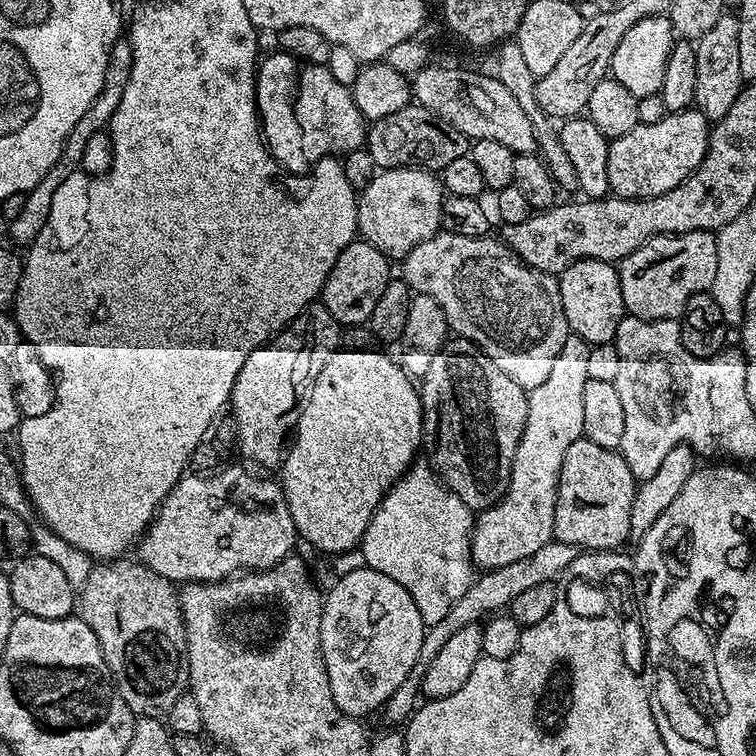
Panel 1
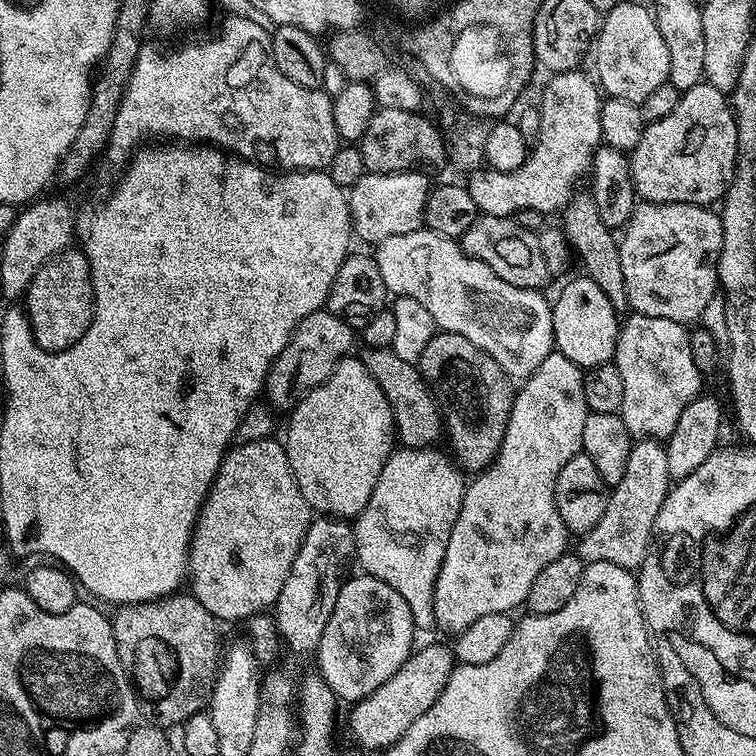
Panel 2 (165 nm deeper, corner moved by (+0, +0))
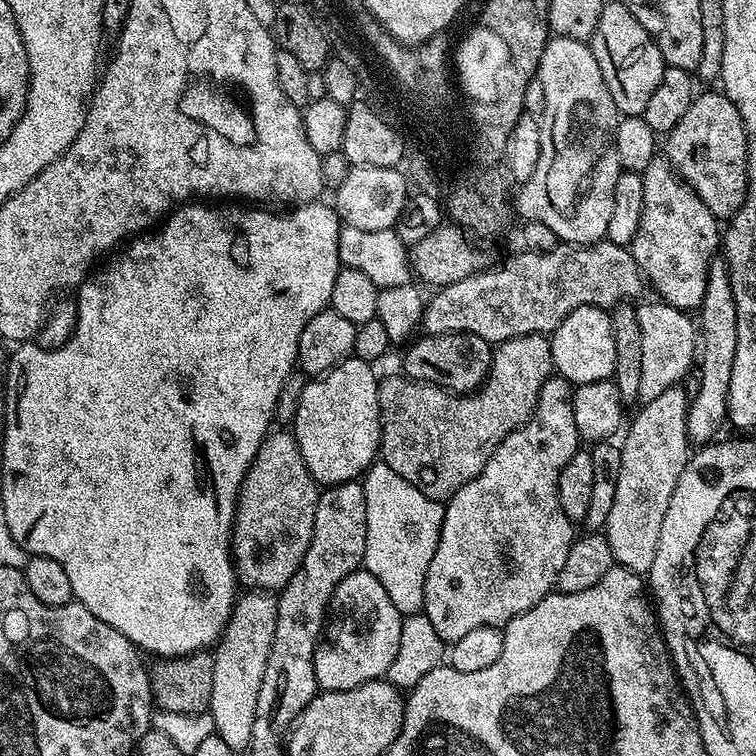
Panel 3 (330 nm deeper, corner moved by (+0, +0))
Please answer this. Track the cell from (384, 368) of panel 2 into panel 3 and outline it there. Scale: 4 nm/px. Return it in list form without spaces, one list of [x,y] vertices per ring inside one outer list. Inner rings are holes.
[[[547,335],[516,336],[495,345],[492,365],[484,383],[471,394],[457,394],[426,384],[403,374],[388,376],[379,381],[380,386],[380,451],[379,459],[394,474],[402,474],[410,486],[418,486],[431,500],[447,502],[466,482],[470,482],[490,462],[490,454],[514,430],[518,430],[532,416],[542,386],[553,375],[552,342]]]

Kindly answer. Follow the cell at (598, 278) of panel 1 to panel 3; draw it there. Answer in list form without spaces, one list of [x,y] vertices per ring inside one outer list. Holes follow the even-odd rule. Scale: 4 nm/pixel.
[[[582,306],[566,318],[550,333],[552,342],[552,367],[569,384],[598,382],[611,377],[615,369],[614,330],[611,318],[605,309]]]

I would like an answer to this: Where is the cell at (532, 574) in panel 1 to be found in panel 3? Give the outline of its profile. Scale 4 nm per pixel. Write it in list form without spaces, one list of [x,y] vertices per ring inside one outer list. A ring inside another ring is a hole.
[[[683,387],[667,388],[658,398],[647,401],[644,409],[627,425],[623,433],[624,444],[619,445],[622,470],[618,470],[618,490],[614,494],[614,506],[610,506],[610,518],[606,518],[602,532],[607,536],[615,563],[637,574],[646,574],[654,566],[654,554],[658,554],[658,538],[662,534],[662,518],[666,518],[666,506],[670,506],[670,494],[678,486],[684,467],[690,459],[688,438],[688,402],[690,396]]]

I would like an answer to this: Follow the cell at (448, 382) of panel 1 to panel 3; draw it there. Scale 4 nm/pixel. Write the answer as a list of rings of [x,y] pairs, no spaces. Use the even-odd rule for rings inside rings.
[[[451,332],[437,336],[424,334],[413,339],[407,348],[408,353],[404,356],[402,368],[403,375],[414,380],[422,380],[426,384],[437,384],[440,388],[457,394],[475,392],[488,377],[492,365],[493,349],[488,341],[469,332]]]

